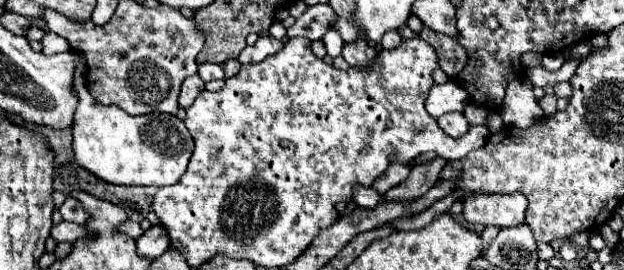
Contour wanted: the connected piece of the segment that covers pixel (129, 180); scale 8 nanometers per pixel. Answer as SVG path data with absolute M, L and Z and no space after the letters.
M73 52L76 68L74 88L79 96L79 104L73 116L73 158L77 166L91 172L99 180L117 186L169 186L179 182L185 174L187 162L193 154L193 138L177 116L171 114L145 114L129 116L119 106L101 106L91 98L85 76L85 57Z

